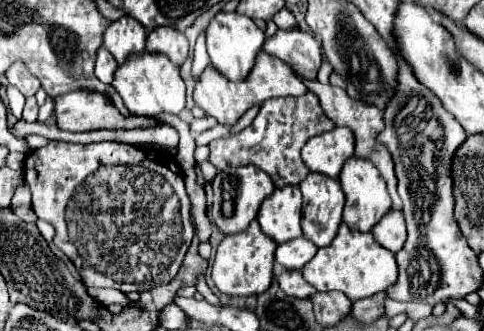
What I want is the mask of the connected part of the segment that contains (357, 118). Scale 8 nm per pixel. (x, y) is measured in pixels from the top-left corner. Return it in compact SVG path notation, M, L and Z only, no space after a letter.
M307 80L305 86L317 94L319 102L321 102L321 108L325 110L327 118L335 122L335 126L349 126L355 134L355 154L361 156L361 158L369 158L383 174L383 178L387 180L387 188L389 188L389 194L391 194L391 200L393 200L393 210L401 210L401 198L397 196L397 178L395 178L395 172L393 172L393 160L391 160L391 154L387 152L387 148L383 144L379 144L375 138L377 134L383 130L383 112L377 108L377 106L369 106L361 100L353 100L347 96L347 92L343 88L335 88L331 84L321 84L319 80Z

